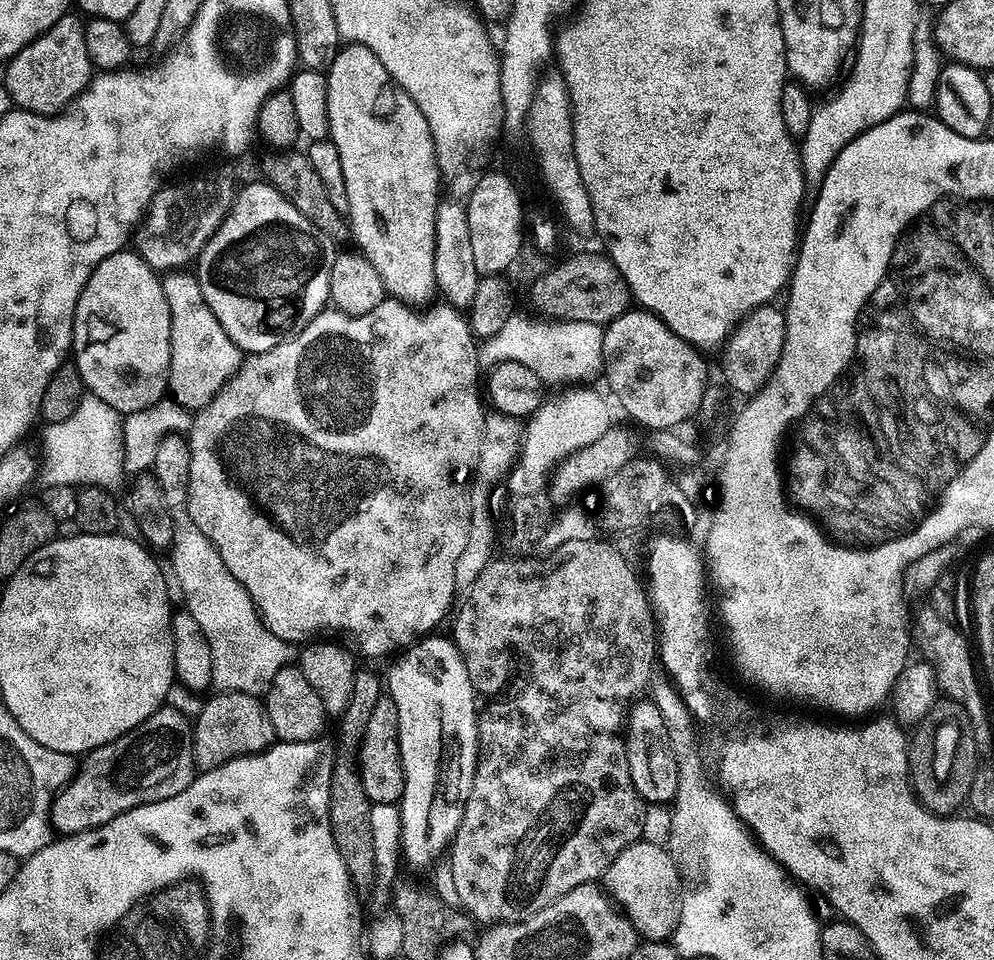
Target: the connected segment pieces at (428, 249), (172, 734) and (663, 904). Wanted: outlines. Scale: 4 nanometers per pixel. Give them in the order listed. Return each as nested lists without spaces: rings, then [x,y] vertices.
[[[345,43],[337,51],[326,75],[326,106],[330,126],[328,135],[338,150],[342,162],[342,178],[346,178],[346,219],[355,247],[367,258],[370,266],[378,270],[384,291],[393,300],[401,300],[409,306],[424,306],[431,296],[437,295],[434,278],[434,218],[442,196],[442,177],[436,161],[436,147],[422,110],[414,106],[414,98],[406,94],[390,78],[386,66],[378,62],[374,50],[366,50],[361,44]]]
[[[161,706],[146,722],[122,734],[122,738],[95,748],[79,761],[75,776],[52,801],[53,829],[60,834],[71,834],[97,828],[126,810],[182,794],[197,775],[189,717]]]
[[[641,838],[626,846],[626,850],[610,862],[602,877],[602,888],[618,905],[619,911],[627,916],[637,937],[667,941],[675,932],[680,917],[682,887],[679,871],[681,869],[663,843],[651,844],[647,838]]]

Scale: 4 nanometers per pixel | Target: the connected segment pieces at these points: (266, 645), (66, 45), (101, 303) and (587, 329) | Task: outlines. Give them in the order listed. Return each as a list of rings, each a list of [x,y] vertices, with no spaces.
[[[187,514],[173,523],[170,559],[174,574],[178,574],[178,586],[182,586],[183,607],[202,626],[202,634],[210,642],[210,654],[214,654],[212,688],[221,692],[263,693],[274,676],[293,663],[293,645],[265,626],[251,594],[226,570],[222,554]]]
[[[62,14],[50,30],[30,42],[7,61],[2,83],[13,105],[36,116],[54,116],[88,85],[94,75],[90,54],[86,54],[84,25],[79,15]]]
[[[135,250],[110,254],[90,274],[72,323],[72,350],[74,363],[85,389],[91,395],[102,398],[106,406],[114,406],[121,414],[146,410],[168,392],[168,367],[170,366],[170,306],[166,306],[166,294],[162,294],[161,277],[157,269],[141,258]]]
[[[513,314],[508,321],[506,326],[502,326],[502,330],[498,330],[498,334],[487,337],[479,345],[478,355],[480,357],[481,365],[484,366],[495,366],[500,363],[504,363],[507,360],[510,362],[520,362],[523,366],[528,366],[530,370],[534,370],[545,385],[560,384],[564,383],[564,386],[576,386],[581,382],[596,382],[592,380],[601,379],[604,370],[604,328],[601,325],[595,324],[594,322],[582,322],[582,321],[570,321],[570,320],[556,320],[553,318],[540,318],[542,320],[535,320],[532,316],[520,316],[521,314]]]

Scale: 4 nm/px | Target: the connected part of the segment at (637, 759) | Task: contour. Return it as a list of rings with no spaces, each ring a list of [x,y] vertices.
[[[637,699],[629,707],[623,738],[630,778],[641,801],[667,805],[678,790],[678,762],[674,762],[674,749],[670,747],[670,737],[666,735],[666,722],[662,722],[662,714],[658,714],[658,706],[651,699]]]

